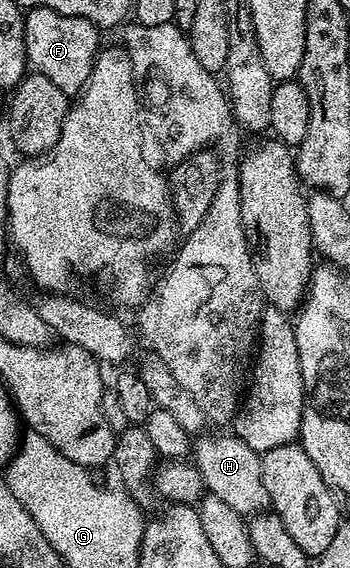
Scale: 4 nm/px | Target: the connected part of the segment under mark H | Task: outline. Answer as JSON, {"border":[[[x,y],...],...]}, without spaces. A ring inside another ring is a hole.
{"border":[[[203,432],[193,442],[193,465],[199,470],[206,486],[206,493],[217,496],[217,500],[225,500],[229,508],[233,508],[238,514],[244,516],[254,515],[256,512],[263,512],[270,507],[269,492],[265,490],[263,479],[263,459],[260,451],[249,448],[240,438],[228,436],[222,438],[219,434],[207,434]]]}

